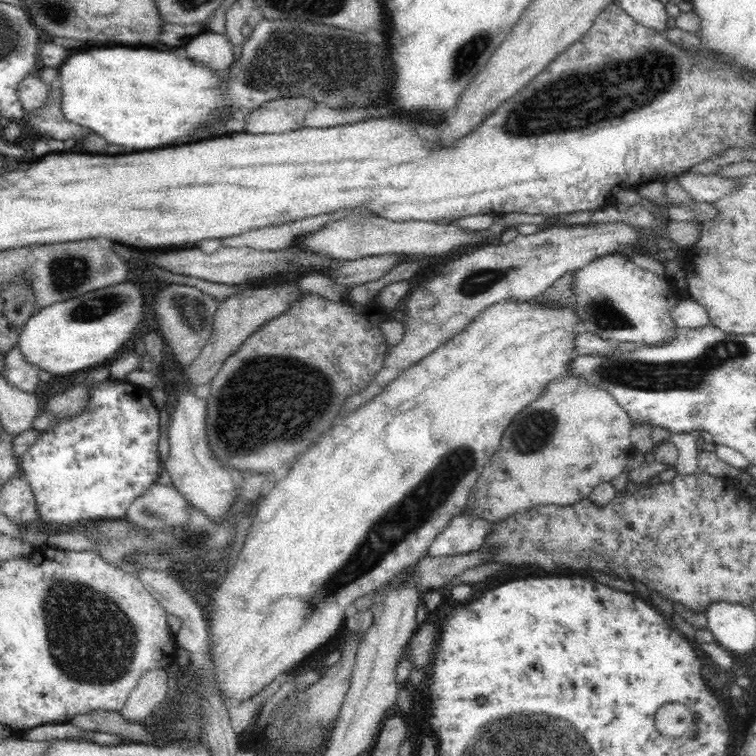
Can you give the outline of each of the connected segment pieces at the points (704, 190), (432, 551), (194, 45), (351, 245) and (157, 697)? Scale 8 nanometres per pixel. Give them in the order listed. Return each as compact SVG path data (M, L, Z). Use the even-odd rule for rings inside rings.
M684 172L677 177L680 186L690 194L694 201L712 204L718 201L724 194L734 189L734 180L721 177L718 174L697 175L692 172Z
M462 513L452 518L450 524L434 538L427 550L428 557L460 556L482 549L488 532L492 530L492 523L475 515L468 518Z
M198 34L183 43L182 55L202 63L212 71L221 71L234 60L234 45L226 34Z
M360 218L358 220L338 220L330 222L326 228L306 234L304 238L297 240L297 247L316 255L329 257L338 262L356 261L367 257L379 255L426 255L433 257L442 255L457 246L466 246L481 241L482 236L470 229L460 229L455 225L440 224L422 220L400 220L400 222L388 222L376 218Z
M162 669L147 671L147 674L136 684L136 688L130 693L119 713L132 724L141 724L146 716L150 716L158 708L160 702L164 702L167 684L168 674Z

